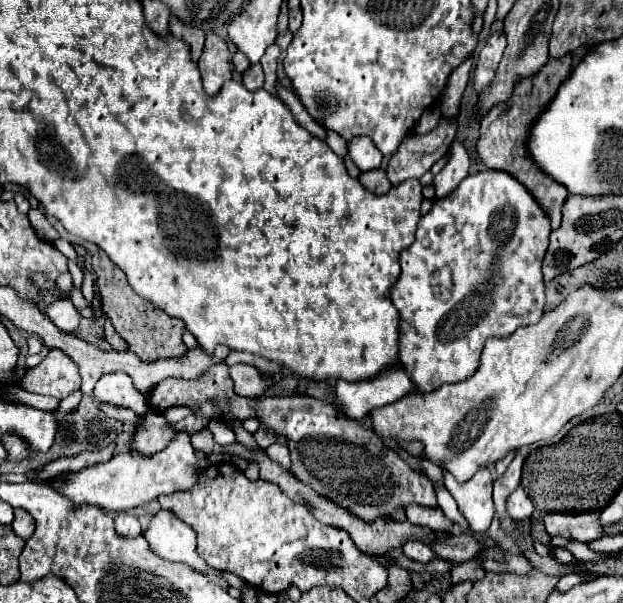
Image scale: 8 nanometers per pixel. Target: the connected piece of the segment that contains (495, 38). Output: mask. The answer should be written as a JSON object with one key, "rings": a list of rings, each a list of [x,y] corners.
{"rings":[[[493,31],[485,43],[485,47],[481,49],[479,53],[479,61],[477,61],[477,67],[475,67],[475,73],[473,73],[473,87],[475,91],[479,93],[483,87],[487,87],[487,83],[491,83],[491,79],[495,77],[495,71],[497,71],[497,65],[499,65],[499,59],[503,55],[507,47],[507,35],[505,31]]]}

